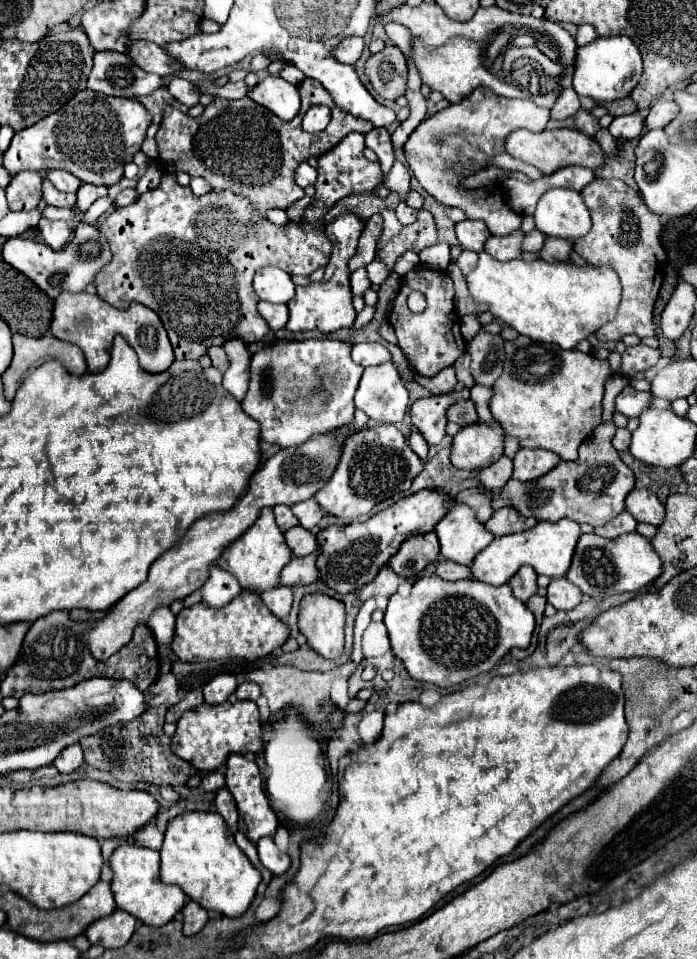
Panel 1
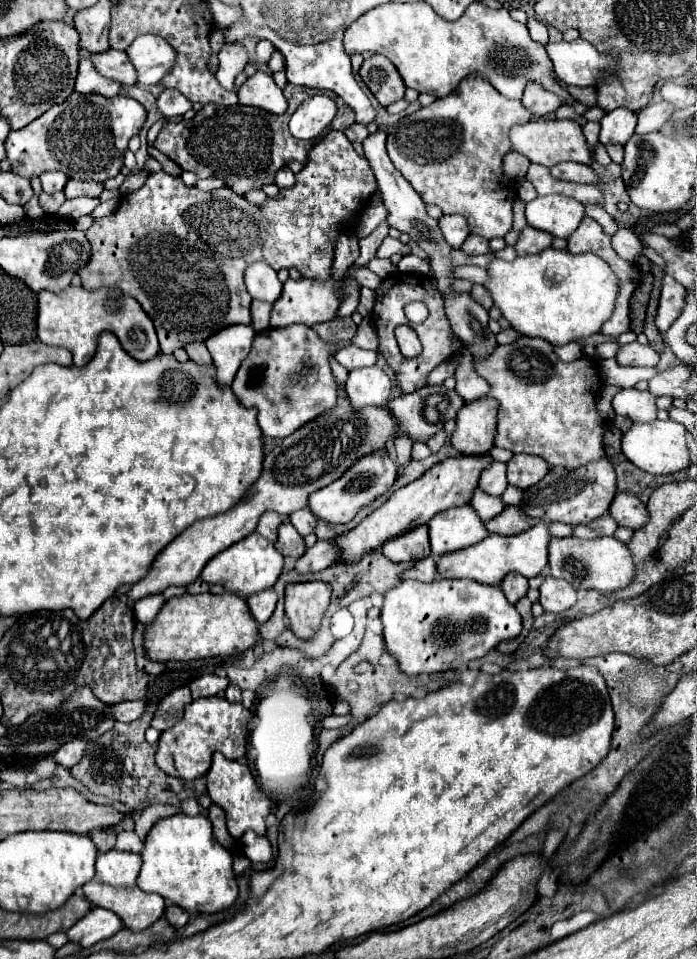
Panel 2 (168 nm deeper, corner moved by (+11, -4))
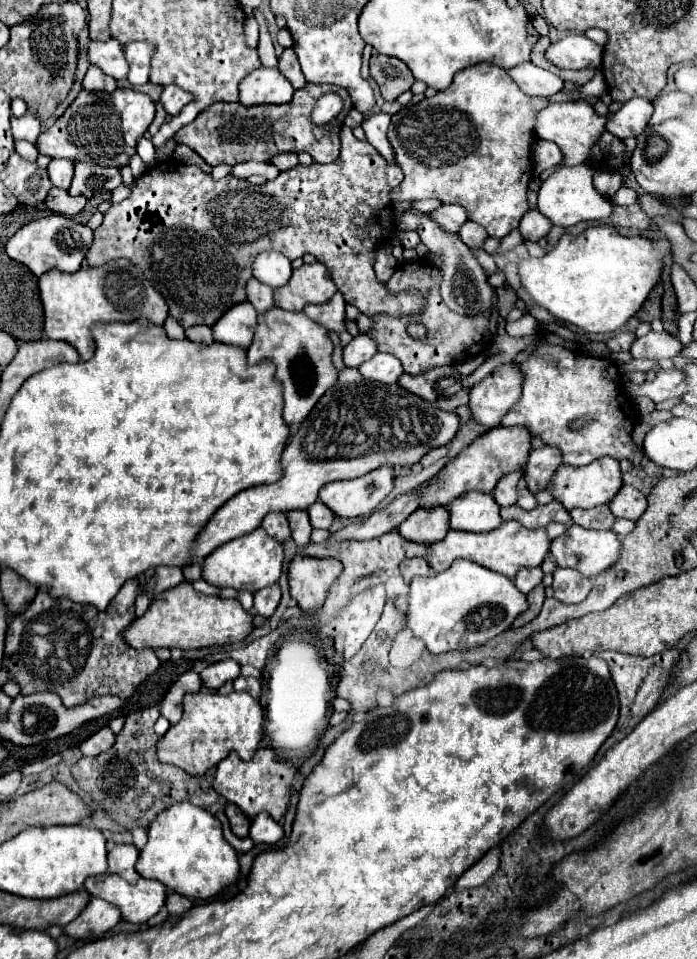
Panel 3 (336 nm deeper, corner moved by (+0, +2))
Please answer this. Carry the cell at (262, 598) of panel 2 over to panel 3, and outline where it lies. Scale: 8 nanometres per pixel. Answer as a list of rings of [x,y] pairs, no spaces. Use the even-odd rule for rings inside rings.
[[[270,585],[270,587],[264,587],[254,593],[254,609],[258,615],[262,615],[266,619],[276,611],[278,603],[280,603],[280,587],[278,585]]]

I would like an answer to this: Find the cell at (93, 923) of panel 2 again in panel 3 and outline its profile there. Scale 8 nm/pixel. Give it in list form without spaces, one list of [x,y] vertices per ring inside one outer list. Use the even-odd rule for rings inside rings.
[[[90,897],[88,905],[84,907],[82,915],[72,919],[68,925],[62,927],[64,935],[72,939],[94,939],[102,937],[108,929],[112,929],[120,921],[120,911],[96,897]]]

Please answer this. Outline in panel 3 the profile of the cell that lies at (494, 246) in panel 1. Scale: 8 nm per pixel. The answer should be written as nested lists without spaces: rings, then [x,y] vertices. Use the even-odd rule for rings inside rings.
[[[466,221],[466,223],[460,227],[458,235],[460,235],[460,239],[462,239],[468,247],[482,247],[484,239],[488,237],[486,231],[484,231],[484,227],[480,227],[478,223],[472,223],[472,221]]]

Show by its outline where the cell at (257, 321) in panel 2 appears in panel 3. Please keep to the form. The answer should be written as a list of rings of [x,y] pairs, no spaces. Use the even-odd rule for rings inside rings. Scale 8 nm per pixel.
[[[254,277],[248,281],[246,295],[248,295],[248,301],[256,307],[258,313],[264,313],[264,311],[268,311],[268,309],[274,307],[274,291],[272,291],[272,287],[260,283]]]

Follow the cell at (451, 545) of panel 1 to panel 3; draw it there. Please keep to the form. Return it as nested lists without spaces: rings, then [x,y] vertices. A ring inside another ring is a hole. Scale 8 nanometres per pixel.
[[[464,493],[450,503],[450,527],[460,531],[492,531],[500,527],[500,507],[490,493]]]

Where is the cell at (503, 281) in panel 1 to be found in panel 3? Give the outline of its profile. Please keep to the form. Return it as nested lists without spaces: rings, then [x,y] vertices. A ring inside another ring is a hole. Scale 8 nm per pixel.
[[[614,225],[588,227],[580,235],[564,233],[558,245],[542,259],[524,259],[520,263],[520,279],[530,297],[556,319],[568,321],[586,333],[618,331],[642,307],[648,293],[662,275],[662,257],[670,253],[668,239],[650,239],[644,235],[622,235]]]

